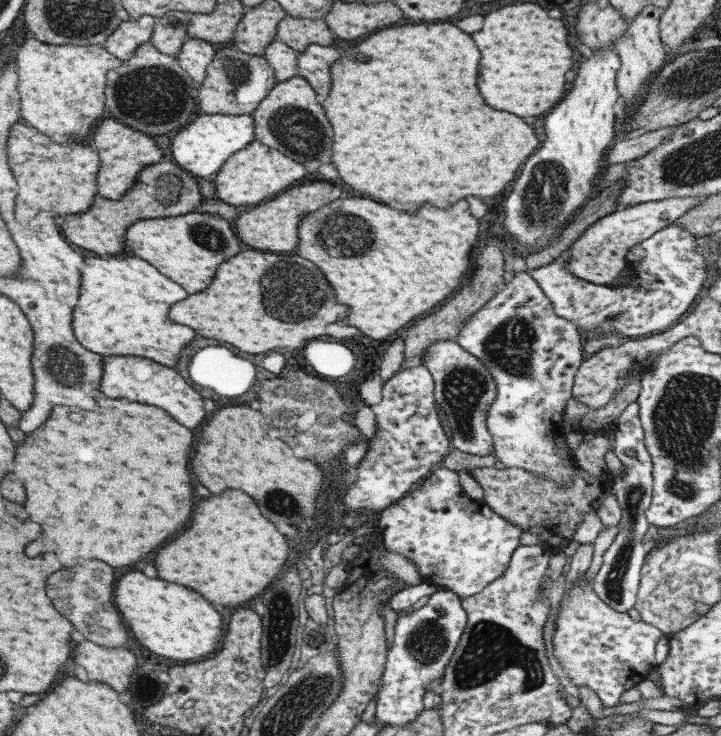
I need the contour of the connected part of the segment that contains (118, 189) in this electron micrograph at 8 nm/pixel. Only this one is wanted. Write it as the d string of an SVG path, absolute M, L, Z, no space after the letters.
M112 116L100 120L91 132L91 142L97 151L100 166L97 172L97 194L108 200L118 200L133 187L139 172L149 164L159 163L162 158L160 148L154 140L139 130L118 122Z

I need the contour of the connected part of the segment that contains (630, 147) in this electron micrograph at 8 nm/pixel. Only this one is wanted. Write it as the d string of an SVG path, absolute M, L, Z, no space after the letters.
M667 126L652 130L636 138L616 140L607 150L605 156L606 166L628 162L644 156L648 151L655 149L662 141L676 131L679 126Z

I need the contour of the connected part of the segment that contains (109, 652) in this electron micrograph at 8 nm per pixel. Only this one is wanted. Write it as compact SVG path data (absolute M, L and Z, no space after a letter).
M89 640L76 644L74 662L82 666L90 681L108 684L118 693L129 693L130 677L136 668L136 656L126 647L105 647Z

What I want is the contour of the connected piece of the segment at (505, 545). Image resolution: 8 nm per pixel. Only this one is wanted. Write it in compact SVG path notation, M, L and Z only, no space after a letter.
M437 466L418 485L381 512L375 529L383 536L383 547L390 552L402 554L416 563L424 584L436 584L455 592L461 600L480 592L487 584L499 579L507 570L512 553L520 545L523 530L496 514L482 500L472 500L463 492L459 474Z

